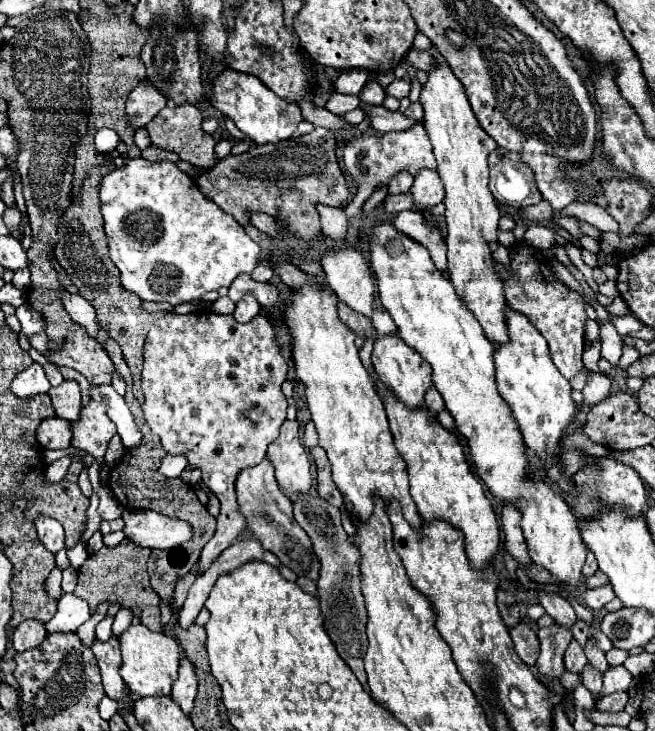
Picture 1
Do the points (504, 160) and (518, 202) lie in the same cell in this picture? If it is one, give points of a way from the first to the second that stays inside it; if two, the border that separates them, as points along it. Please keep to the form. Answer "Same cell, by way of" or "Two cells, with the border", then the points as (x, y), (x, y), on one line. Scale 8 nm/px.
Same cell, by way of (515, 185)

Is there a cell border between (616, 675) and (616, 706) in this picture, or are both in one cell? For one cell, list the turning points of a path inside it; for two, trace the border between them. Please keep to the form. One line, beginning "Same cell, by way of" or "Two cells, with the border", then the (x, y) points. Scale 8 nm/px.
Two cells, with the border (596, 702), (600, 701), (604, 696), (609, 696), (610, 694), (615, 694), (616, 692), (628, 691)

